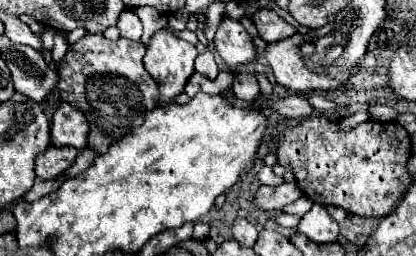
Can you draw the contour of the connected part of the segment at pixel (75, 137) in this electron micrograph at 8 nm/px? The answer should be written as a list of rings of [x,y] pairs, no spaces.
[[[60,102],[50,122],[50,136],[54,146],[84,148],[88,134],[88,120],[80,108],[72,108],[68,102]]]

